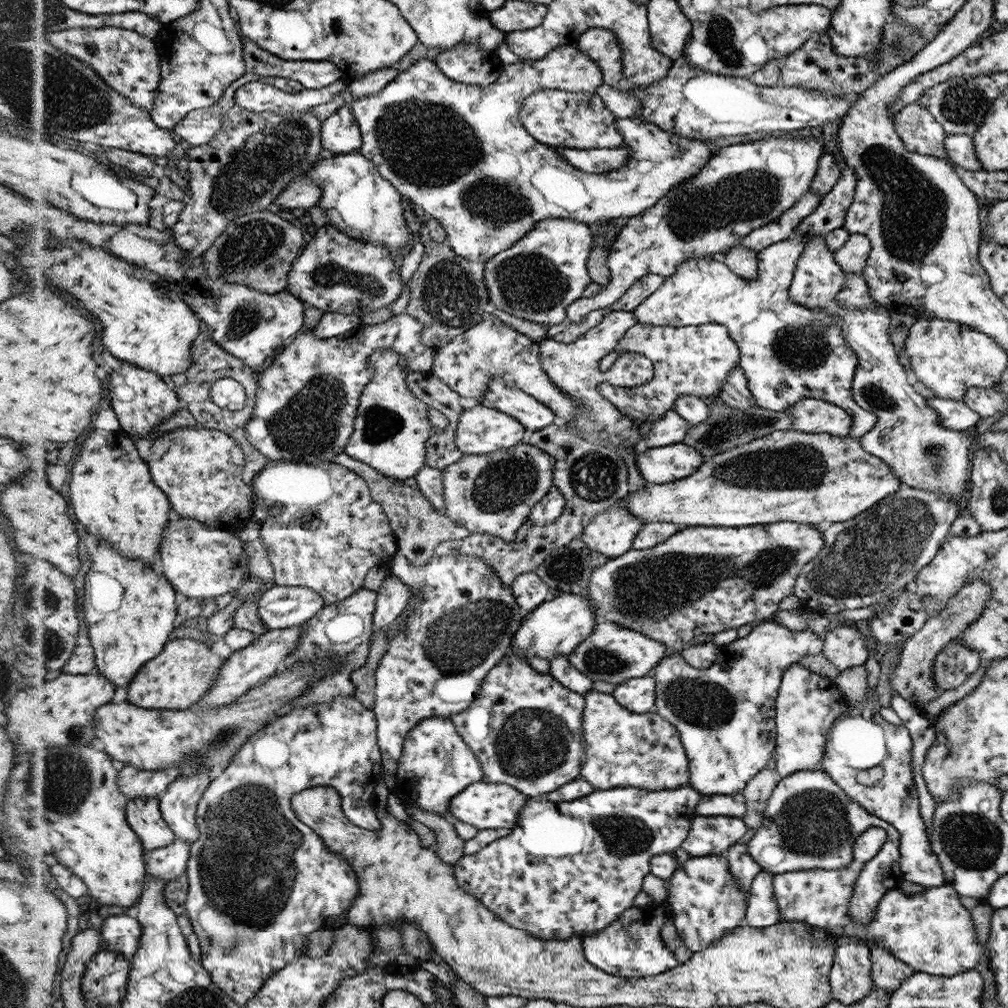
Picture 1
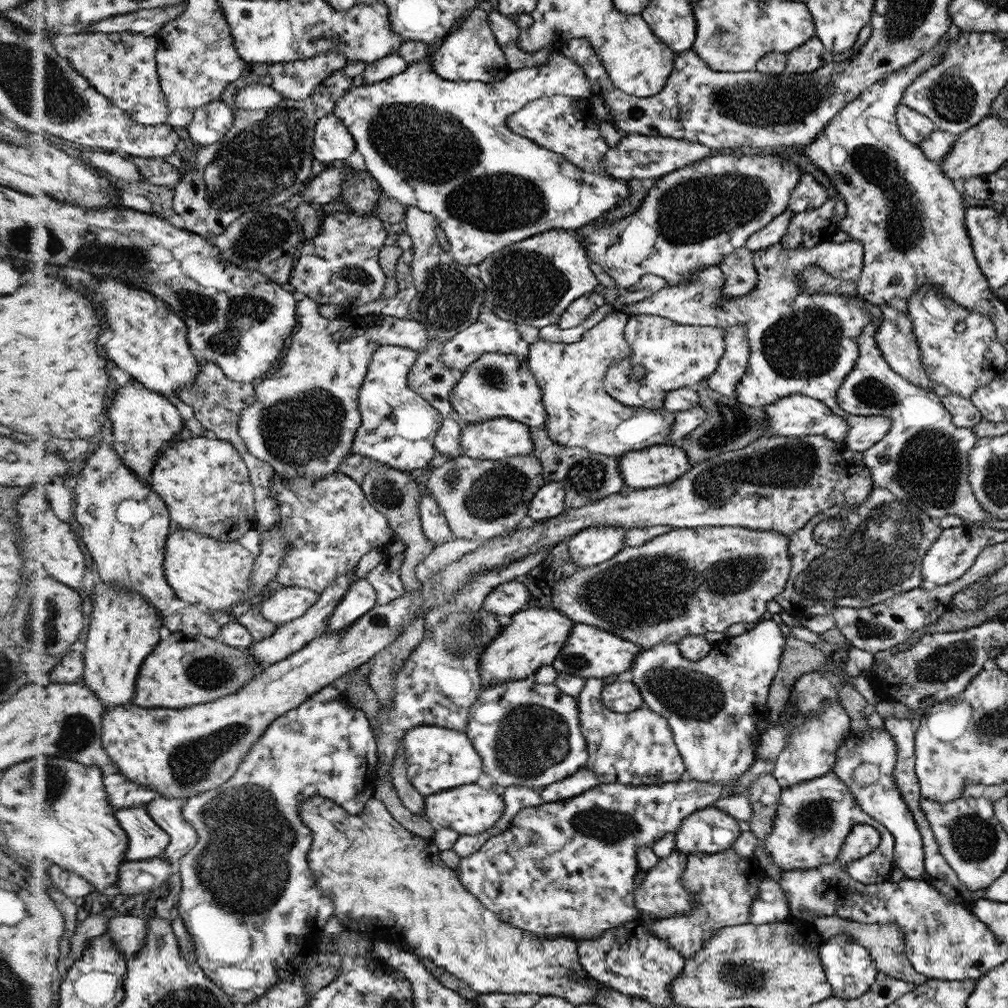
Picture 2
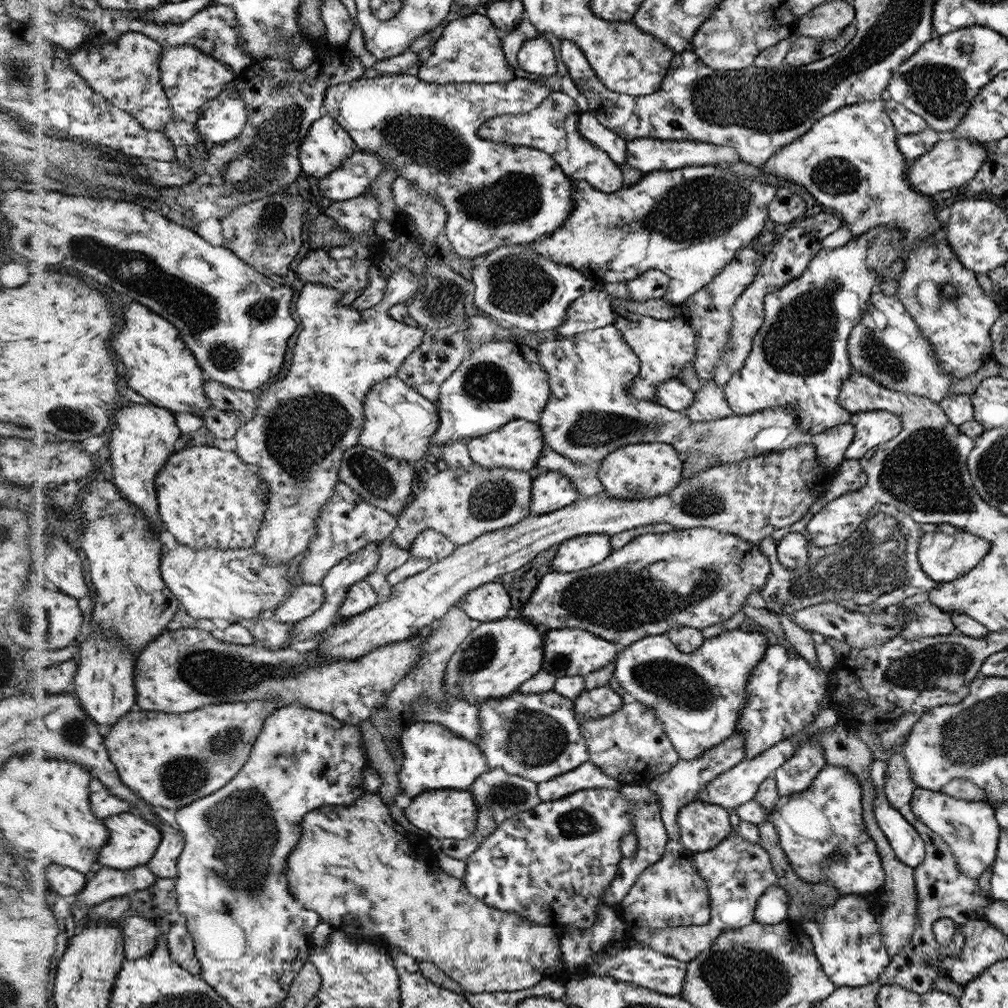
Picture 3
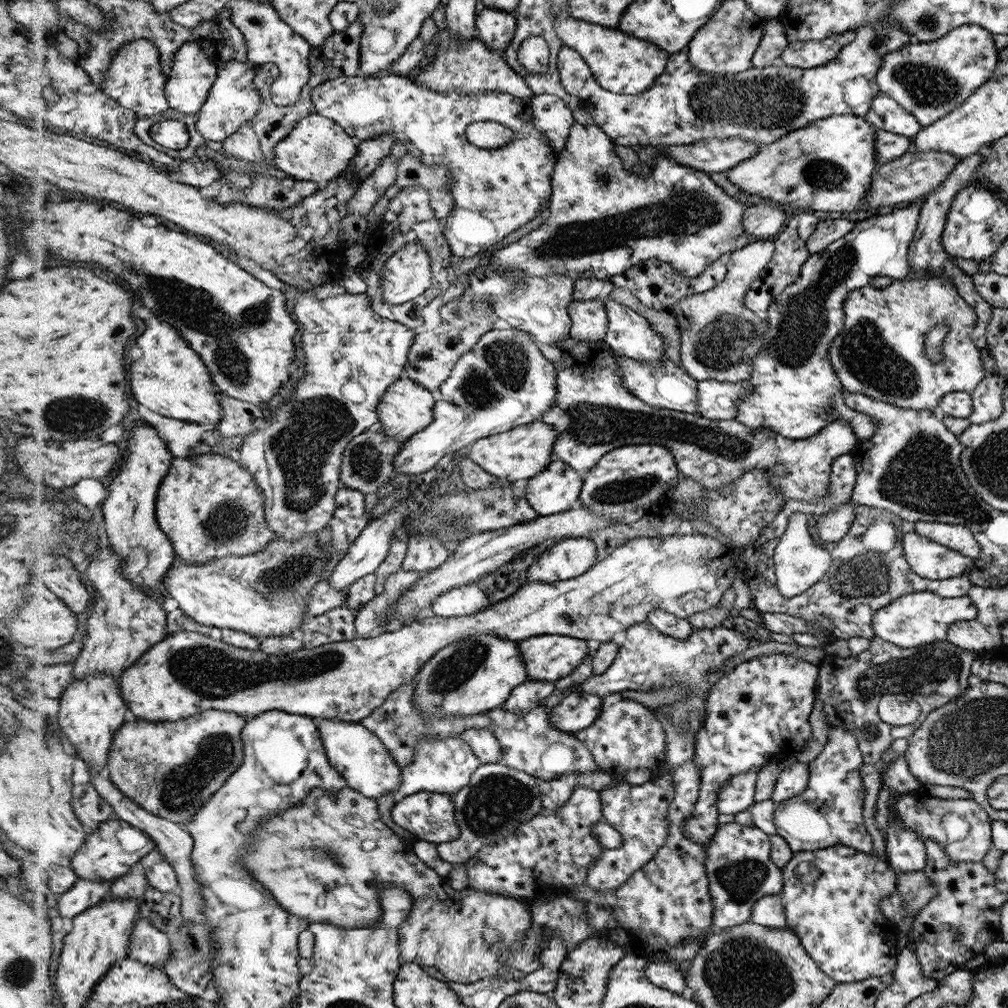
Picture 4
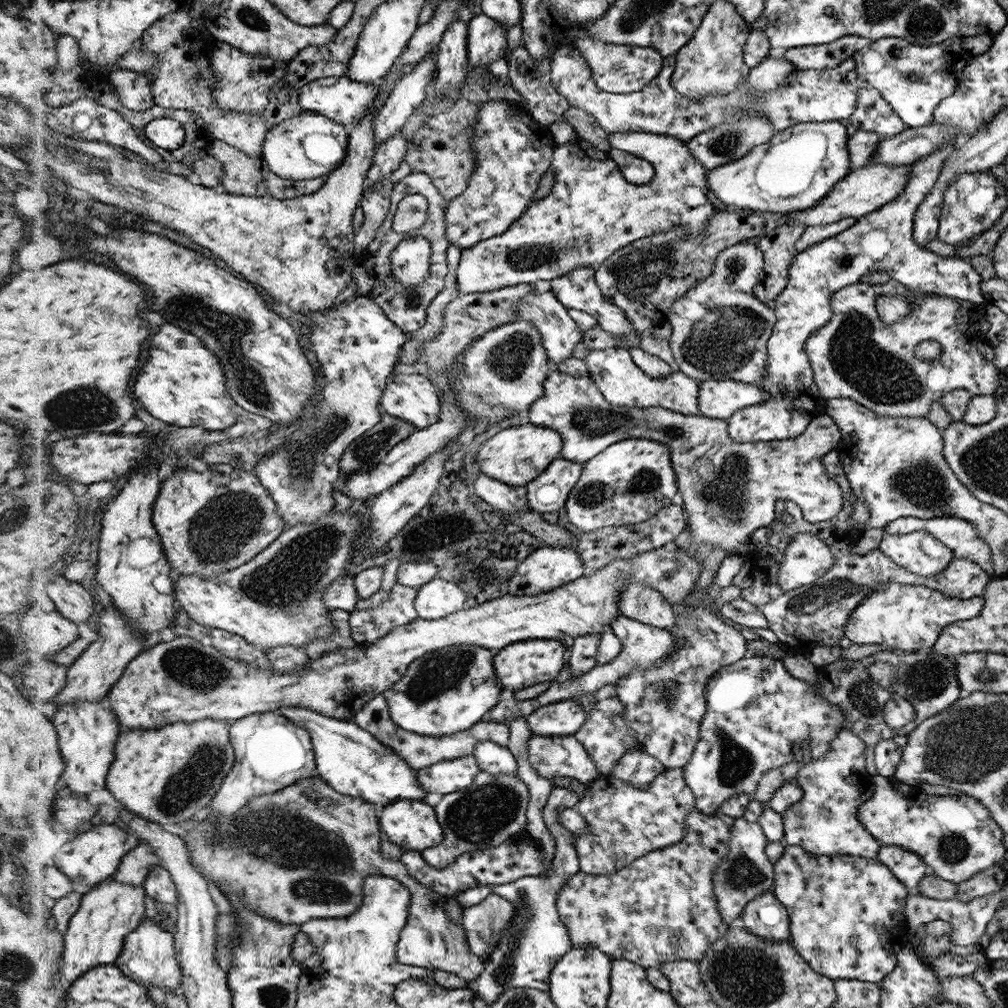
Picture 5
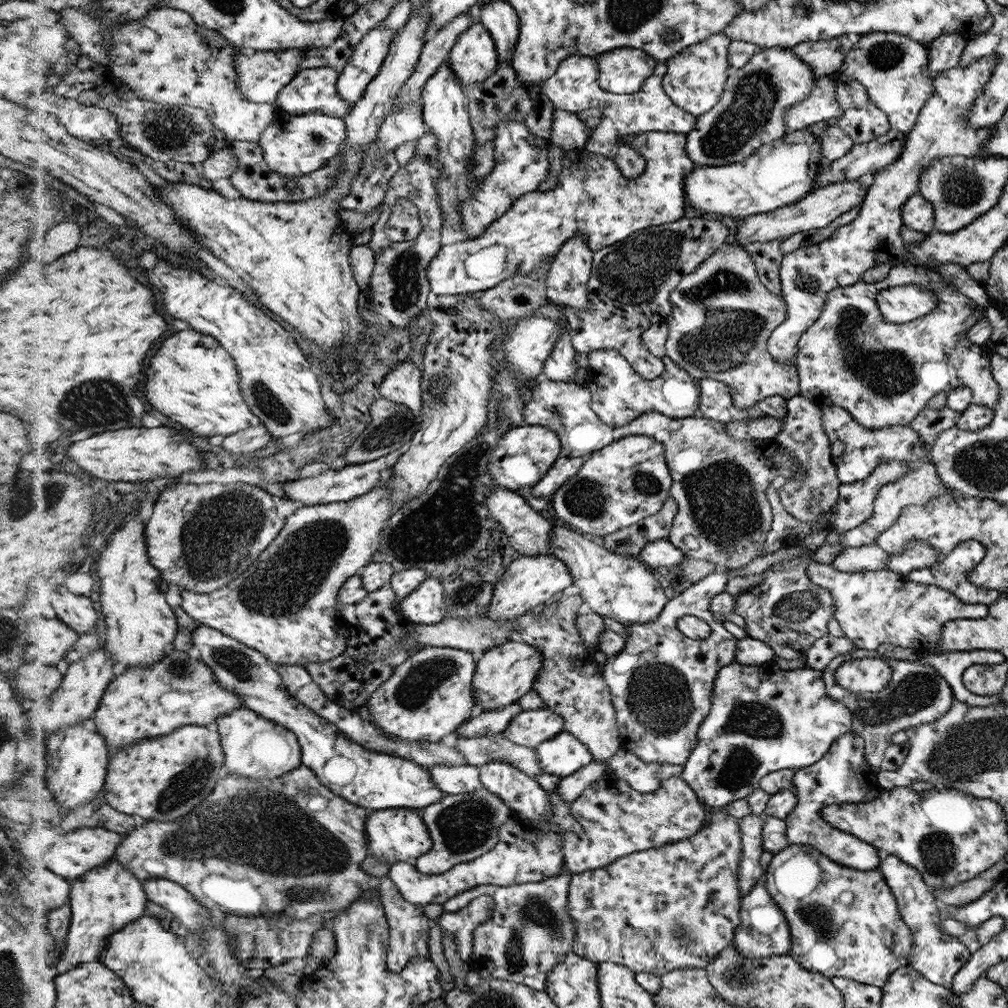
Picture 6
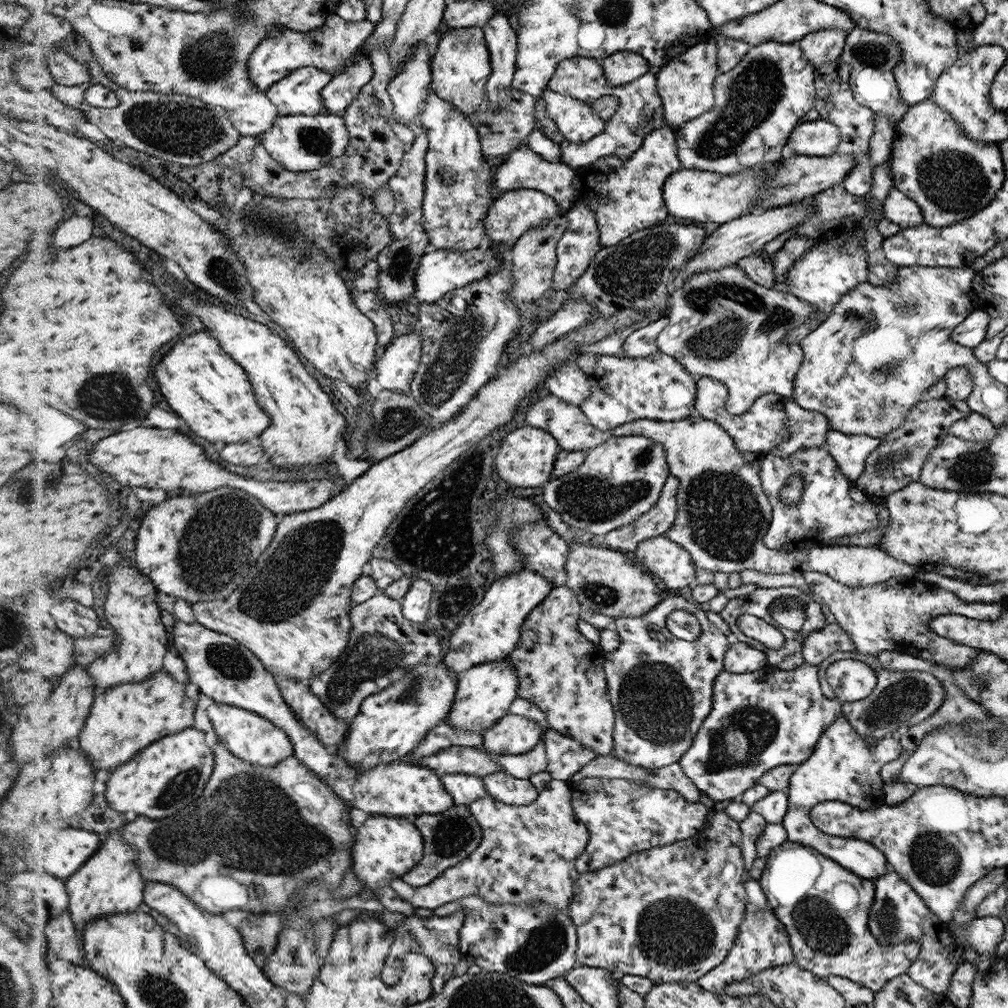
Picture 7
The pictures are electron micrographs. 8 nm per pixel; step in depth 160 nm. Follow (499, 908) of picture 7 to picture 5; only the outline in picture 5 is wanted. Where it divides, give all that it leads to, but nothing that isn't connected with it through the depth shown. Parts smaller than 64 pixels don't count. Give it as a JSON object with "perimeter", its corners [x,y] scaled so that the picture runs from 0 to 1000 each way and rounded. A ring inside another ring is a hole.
{"perimeter":[[[552,780],[549,781],[539,803],[539,813],[551,833],[551,844],[547,855],[546,865],[542,869],[516,871],[514,874],[498,878],[472,879],[458,883],[451,890],[459,901],[470,899],[478,895],[482,889],[491,886],[508,896],[510,907],[507,911],[502,930],[496,930],[491,941],[480,951],[478,964],[470,972],[463,973],[464,980],[487,997],[495,986],[506,979],[524,979],[543,983],[545,968],[550,957],[568,941],[563,922],[556,913],[552,901],[552,892],[563,872],[575,864],[575,857],[568,833],[569,826],[565,825],[553,813],[554,807],[572,799],[573,789],[569,783]]]}

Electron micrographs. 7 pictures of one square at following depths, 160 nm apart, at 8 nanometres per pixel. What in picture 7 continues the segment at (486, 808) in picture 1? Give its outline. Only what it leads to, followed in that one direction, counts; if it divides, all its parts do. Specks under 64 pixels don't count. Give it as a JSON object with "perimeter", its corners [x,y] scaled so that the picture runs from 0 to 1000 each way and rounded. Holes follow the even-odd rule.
{"perimeter":[[[367,809],[359,819],[353,821],[353,835],[349,841],[349,866],[361,881],[377,882],[417,857],[422,847],[421,828],[409,812]]]}

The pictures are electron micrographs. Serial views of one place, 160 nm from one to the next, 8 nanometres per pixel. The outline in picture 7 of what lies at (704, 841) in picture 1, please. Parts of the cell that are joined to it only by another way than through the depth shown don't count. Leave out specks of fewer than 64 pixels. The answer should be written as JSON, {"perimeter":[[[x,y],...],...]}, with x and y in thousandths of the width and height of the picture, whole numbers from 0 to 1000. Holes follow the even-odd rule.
{"perimeter":[[[800,656],[788,665],[769,664],[760,659],[738,669],[717,665],[711,672],[712,681],[707,681],[706,704],[694,719],[687,740],[674,756],[679,768],[695,784],[697,793],[704,798],[738,790],[760,767],[772,760],[792,760],[803,755],[822,720],[837,708],[836,696],[817,688],[812,676],[812,661]]]}

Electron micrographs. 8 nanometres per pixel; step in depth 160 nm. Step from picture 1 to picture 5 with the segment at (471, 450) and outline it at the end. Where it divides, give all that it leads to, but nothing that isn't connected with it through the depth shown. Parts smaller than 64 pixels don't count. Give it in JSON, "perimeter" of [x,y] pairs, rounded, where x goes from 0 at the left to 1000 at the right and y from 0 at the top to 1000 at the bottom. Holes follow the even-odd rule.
{"perimeter":[[[526,421],[514,422],[497,427],[485,435],[473,447],[472,461],[488,473],[508,482],[522,482],[532,473],[536,473],[557,450],[560,436],[552,427],[545,424]]]}

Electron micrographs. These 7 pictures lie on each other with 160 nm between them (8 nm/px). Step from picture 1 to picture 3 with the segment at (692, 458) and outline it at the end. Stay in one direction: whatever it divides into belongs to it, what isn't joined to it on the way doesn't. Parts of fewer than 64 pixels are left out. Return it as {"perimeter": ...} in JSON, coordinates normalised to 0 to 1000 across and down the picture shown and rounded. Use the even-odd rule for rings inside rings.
{"perimeter":[[[645,439],[621,441],[609,446],[593,462],[599,488],[607,494],[635,496],[663,490],[675,480],[678,469],[678,453],[666,440]]]}

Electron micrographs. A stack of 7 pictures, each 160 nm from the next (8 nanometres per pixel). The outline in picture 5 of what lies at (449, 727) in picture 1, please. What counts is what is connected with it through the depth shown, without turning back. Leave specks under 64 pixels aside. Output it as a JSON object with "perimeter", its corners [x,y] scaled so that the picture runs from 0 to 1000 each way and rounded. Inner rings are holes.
{"perimeter":[[[468,748],[419,762],[414,765],[414,772],[423,788],[436,786],[441,789],[468,779],[475,767],[476,760]]]}

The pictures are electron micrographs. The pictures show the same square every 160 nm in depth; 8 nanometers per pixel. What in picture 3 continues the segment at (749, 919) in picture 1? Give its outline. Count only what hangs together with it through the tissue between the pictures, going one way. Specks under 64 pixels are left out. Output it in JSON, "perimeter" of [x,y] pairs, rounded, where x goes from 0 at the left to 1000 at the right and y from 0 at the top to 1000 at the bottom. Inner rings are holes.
{"perimeter":[[[765,879],[751,895],[750,915],[768,918],[782,913],[783,888],[779,880]]]}

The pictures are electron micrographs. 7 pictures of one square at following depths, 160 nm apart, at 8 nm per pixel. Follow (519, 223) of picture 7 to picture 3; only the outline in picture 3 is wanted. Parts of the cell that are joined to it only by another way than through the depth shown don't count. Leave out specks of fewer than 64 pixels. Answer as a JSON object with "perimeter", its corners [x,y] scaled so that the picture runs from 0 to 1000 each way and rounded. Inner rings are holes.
{"perimeter":[[[577,111],[573,120],[573,128],[581,138],[584,138],[589,145],[595,146],[604,153],[604,156],[616,160],[618,140],[604,126],[601,126],[592,114],[585,111]],[[682,165],[673,169],[652,169],[638,173],[635,179],[624,186],[617,186],[608,191],[601,191],[600,189],[589,187],[584,181],[570,178],[569,182],[572,184],[572,191],[568,192],[570,196],[570,204],[567,211],[564,212],[560,224],[550,231],[536,235],[534,238],[527,241],[530,249],[534,253],[540,254],[542,257],[549,258],[552,262],[563,263],[563,265],[572,266],[577,272],[589,276],[594,280],[621,280],[629,276],[636,275],[641,268],[655,268],[659,269],[667,278],[664,281],[664,287],[661,288],[661,293],[658,296],[660,300],[669,303],[678,302],[680,299],[688,295],[695,287],[698,287],[709,275],[714,271],[727,257],[730,255],[732,249],[745,245],[745,240],[751,236],[763,217],[762,204],[764,204],[772,188],[762,181],[754,180],[755,174],[747,170],[742,176],[740,173],[732,173],[732,169],[716,168],[712,165]]]}

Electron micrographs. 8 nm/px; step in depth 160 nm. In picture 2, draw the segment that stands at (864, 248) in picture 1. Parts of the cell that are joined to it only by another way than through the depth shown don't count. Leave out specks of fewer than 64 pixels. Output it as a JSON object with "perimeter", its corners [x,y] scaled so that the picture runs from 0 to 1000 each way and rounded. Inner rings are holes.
{"perimeter":[[[843,236],[841,240],[835,242],[825,238],[812,241],[802,247],[784,247],[780,249],[780,247],[776,247],[775,241],[772,241],[759,248],[748,250],[748,261],[752,271],[751,285],[739,294],[720,297],[719,292],[717,292],[718,270],[712,263],[707,263],[687,272],[687,275],[681,281],[672,284],[662,283],[660,287],[655,288],[646,296],[625,302],[623,305],[621,303],[619,310],[624,313],[637,312],[637,313],[663,315],[667,319],[676,320],[677,323],[704,323],[714,324],[717,327],[724,325],[724,323],[738,323],[740,334],[742,334],[745,343],[745,352],[743,353],[743,363],[740,366],[739,373],[734,375],[732,395],[729,397],[740,403],[759,404],[788,391],[803,392],[804,395],[822,403],[827,411],[840,417],[843,427],[837,439],[842,445],[859,448],[882,430],[885,423],[884,415],[878,413],[847,413],[832,402],[831,391],[833,391],[838,375],[842,373],[848,365],[851,355],[853,355],[853,344],[850,335],[854,332],[855,326],[863,320],[863,310],[857,303],[858,298],[853,295],[845,296],[845,294],[817,292],[817,290],[804,292],[804,294],[796,292],[795,281],[791,279],[795,276],[797,270],[810,263],[817,271],[823,272],[823,275],[827,275],[831,279],[850,281],[853,277],[854,268],[857,266],[855,242]]]}

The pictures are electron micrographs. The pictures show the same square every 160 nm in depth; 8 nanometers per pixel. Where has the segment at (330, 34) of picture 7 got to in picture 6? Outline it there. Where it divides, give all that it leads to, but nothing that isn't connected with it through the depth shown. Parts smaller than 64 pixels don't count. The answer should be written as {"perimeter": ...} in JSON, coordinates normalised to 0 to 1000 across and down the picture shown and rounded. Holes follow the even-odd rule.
{"perimeter":[[[298,48],[280,51],[256,51],[252,56],[236,54],[235,68],[237,71],[237,84],[245,98],[253,102],[274,103],[279,95],[280,88],[295,75],[300,59],[304,57],[304,50]]]}

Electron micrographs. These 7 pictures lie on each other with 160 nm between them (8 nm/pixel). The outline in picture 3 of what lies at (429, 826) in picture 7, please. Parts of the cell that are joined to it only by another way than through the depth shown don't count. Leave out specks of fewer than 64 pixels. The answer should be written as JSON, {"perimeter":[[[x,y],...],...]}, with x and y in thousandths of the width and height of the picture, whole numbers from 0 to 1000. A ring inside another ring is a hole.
{"perimeter":[[[498,763],[485,764],[474,772],[473,775],[470,775],[469,778],[465,780],[464,784],[466,785],[466,788],[470,790],[470,794],[473,794],[474,805],[477,806],[473,812],[472,822],[470,822],[470,825],[464,832],[442,833],[438,836],[438,844],[442,847],[442,849],[451,851],[452,853],[461,854],[478,837],[478,835],[481,834],[481,831],[484,830],[485,827],[488,827],[492,822],[496,821],[501,814],[504,814],[505,812],[510,811],[512,808],[529,804],[538,797],[537,790],[534,787],[533,776],[528,776],[525,773],[517,772],[513,769],[506,769]]]}

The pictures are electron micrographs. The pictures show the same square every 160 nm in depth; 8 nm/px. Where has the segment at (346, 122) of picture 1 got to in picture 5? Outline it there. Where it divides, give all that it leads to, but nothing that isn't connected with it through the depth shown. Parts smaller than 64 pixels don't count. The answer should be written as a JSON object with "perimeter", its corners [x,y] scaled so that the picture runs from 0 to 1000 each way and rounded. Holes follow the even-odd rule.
{"perimeter":[[[300,110],[267,130],[261,157],[281,178],[295,180],[323,176],[333,169],[344,155],[345,130],[343,125],[323,117],[323,114]]]}

